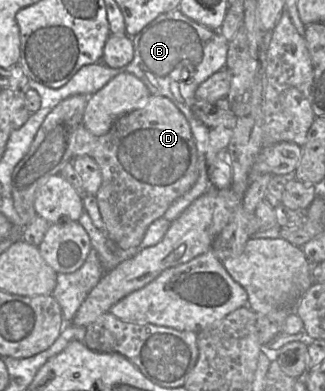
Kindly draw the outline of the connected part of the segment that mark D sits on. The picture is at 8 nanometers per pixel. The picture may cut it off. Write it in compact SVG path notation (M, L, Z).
M150 96L148 102L143 107L136 109L130 113L127 113L120 118L118 118L115 123L112 125L111 129L102 136L96 136L87 130L84 126L80 126L73 138L73 158L80 156L89 156L93 158L96 163L99 165L102 182L99 187L99 190L96 193L96 201L101 214L102 220L105 224L105 234L110 242L115 244L117 247L122 249L130 249L139 247L141 244L144 234L148 226L155 221L163 217L170 205L187 193L195 184L198 179L198 151L196 147L195 140L193 138L190 124L184 114L174 105L174 103L163 97L163 96Z

